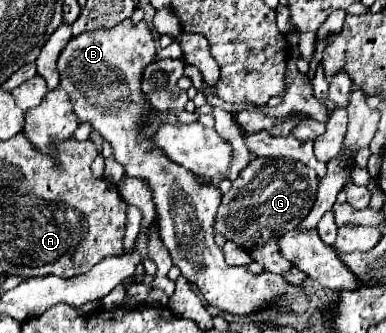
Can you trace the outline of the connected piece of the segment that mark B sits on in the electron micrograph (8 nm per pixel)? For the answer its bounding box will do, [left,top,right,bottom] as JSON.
[57,19,307,315]

